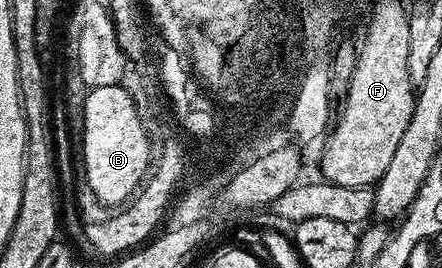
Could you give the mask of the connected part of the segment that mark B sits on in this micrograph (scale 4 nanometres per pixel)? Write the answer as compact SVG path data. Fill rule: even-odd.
M122 84L88 89L84 104L83 144L90 188L107 207L115 208L126 203L140 189L151 156L147 133L137 116L137 108Z

